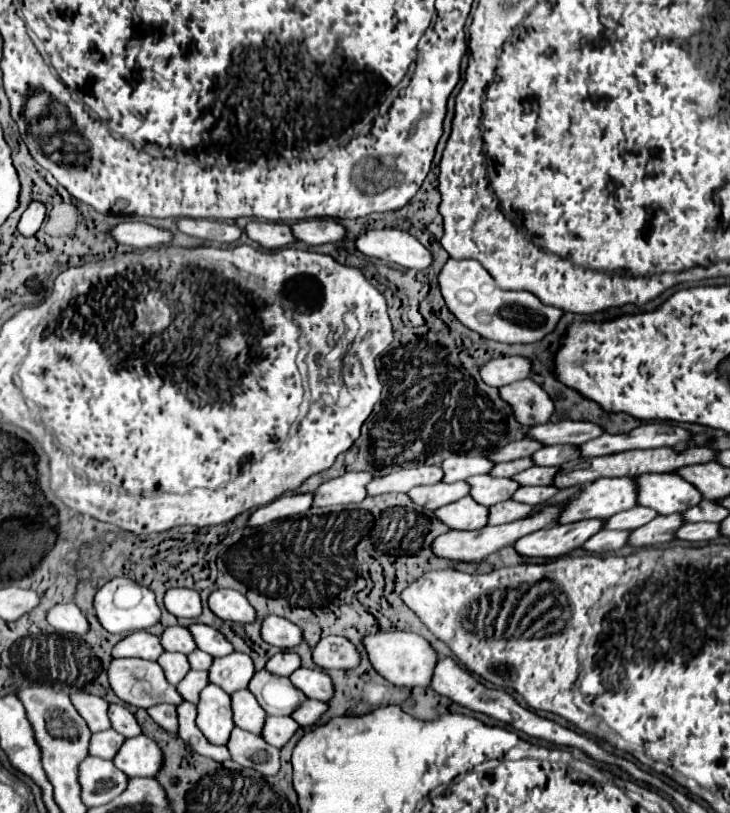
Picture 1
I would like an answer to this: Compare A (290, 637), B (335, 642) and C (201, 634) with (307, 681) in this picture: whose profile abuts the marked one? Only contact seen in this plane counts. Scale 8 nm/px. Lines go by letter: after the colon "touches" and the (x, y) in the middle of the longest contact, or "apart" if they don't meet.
A: apart
B: touches (323, 669)
C: apart

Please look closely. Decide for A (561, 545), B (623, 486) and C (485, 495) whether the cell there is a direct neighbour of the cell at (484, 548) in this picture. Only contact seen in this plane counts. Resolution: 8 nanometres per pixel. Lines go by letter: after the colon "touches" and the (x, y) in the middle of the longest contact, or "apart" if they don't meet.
A: touches (534, 531)
B: touches (561, 512)
C: apart

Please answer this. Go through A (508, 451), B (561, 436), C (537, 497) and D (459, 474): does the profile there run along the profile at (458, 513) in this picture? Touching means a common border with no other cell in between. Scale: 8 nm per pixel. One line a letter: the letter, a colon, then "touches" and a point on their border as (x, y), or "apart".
A: apart
B: apart
C: apart
D: apart

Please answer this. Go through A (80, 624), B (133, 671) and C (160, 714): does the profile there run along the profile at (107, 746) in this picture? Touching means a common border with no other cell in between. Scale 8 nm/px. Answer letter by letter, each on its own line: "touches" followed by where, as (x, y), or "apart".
A: apart
B: apart
C: apart

